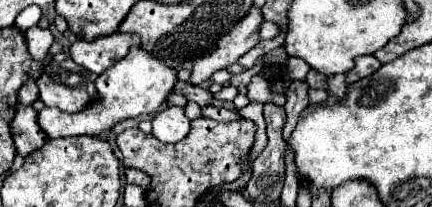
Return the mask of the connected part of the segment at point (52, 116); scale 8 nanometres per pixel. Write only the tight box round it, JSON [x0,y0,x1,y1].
[39,47,175,137]

